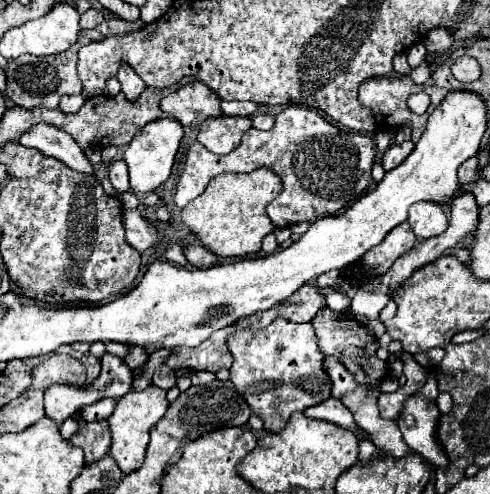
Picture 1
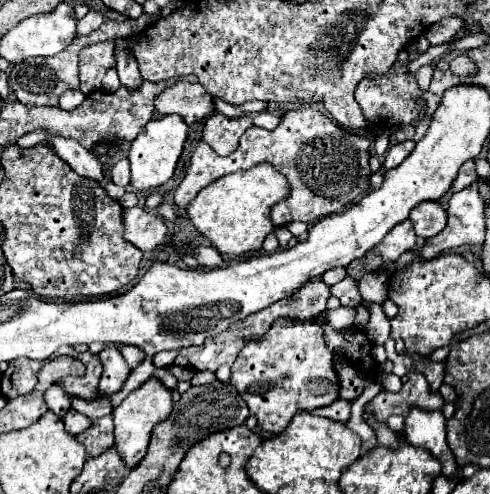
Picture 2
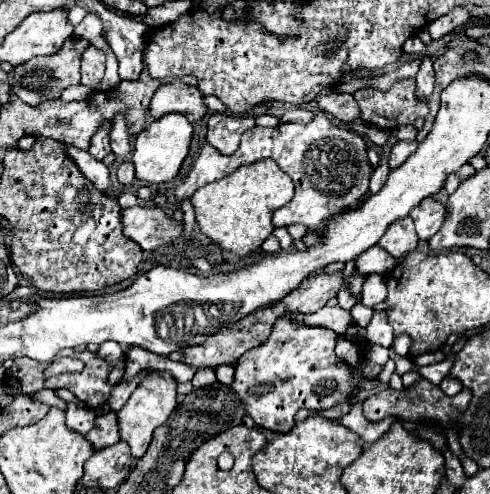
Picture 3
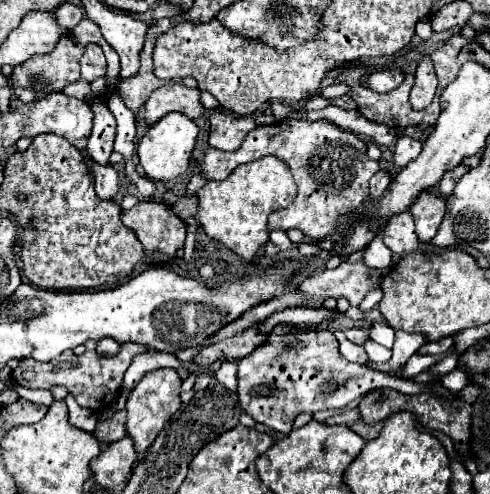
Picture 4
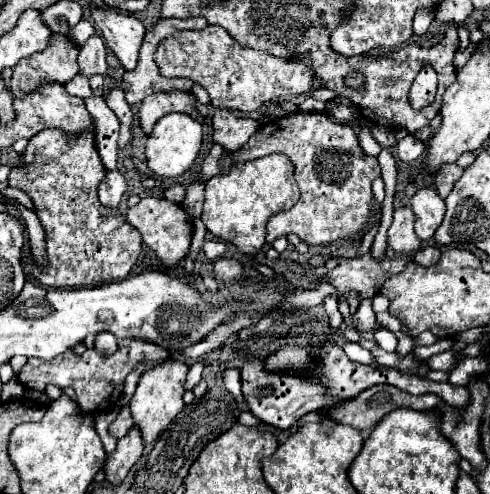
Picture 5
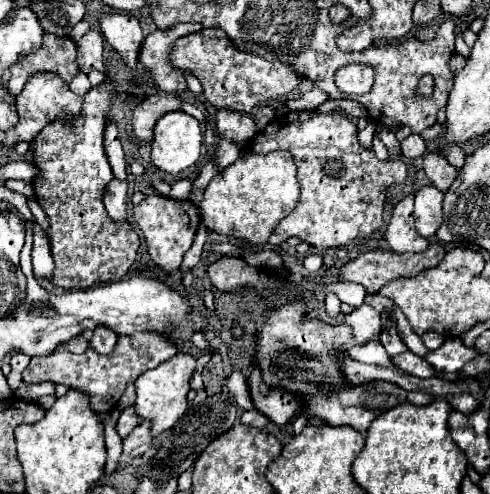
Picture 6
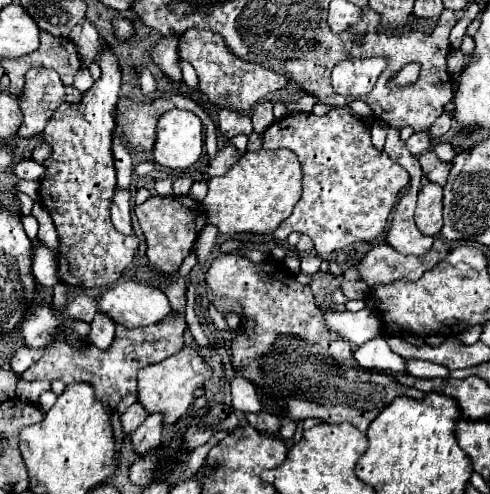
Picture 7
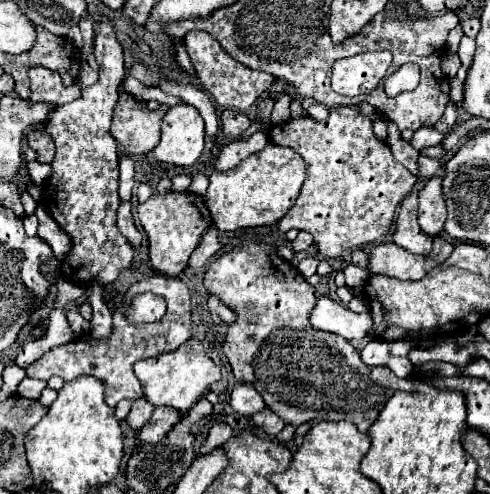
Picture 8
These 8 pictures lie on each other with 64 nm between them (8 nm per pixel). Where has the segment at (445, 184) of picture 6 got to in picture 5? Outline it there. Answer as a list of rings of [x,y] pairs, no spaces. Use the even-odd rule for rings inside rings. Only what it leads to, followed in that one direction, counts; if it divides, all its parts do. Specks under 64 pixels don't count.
[[[450,164],[446,168],[440,168],[440,174],[434,176],[434,182],[436,182],[436,190],[442,198],[446,198],[452,192],[452,188],[454,188],[456,180],[462,176],[462,172],[464,170],[458,164]]]

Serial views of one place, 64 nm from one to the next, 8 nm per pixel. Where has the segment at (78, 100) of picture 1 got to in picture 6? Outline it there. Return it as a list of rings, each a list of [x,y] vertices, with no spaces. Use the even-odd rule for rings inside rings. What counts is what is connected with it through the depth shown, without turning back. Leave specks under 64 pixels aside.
[[[78,72],[76,78],[68,84],[68,88],[80,96],[84,96],[88,90],[90,90],[90,82],[88,82],[88,76],[84,72]]]

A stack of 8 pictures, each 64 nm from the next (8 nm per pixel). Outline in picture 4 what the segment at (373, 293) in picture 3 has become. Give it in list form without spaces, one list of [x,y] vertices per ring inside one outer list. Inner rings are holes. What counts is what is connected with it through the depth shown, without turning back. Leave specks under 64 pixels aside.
[[[378,286],[378,288],[372,288],[372,290],[366,294],[366,298],[362,300],[360,308],[362,308],[362,310],[370,310],[370,308],[374,308],[380,300],[382,300],[382,288]]]

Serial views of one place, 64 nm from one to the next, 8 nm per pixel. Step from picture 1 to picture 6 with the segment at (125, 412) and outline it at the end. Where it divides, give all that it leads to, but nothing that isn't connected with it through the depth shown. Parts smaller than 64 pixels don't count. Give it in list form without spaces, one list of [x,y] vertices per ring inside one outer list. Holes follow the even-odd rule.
[[[176,354],[170,360],[166,360],[164,364],[160,364],[154,370],[148,370],[144,374],[138,376],[136,380],[136,414],[142,420],[150,420],[152,428],[152,438],[156,438],[158,434],[162,434],[164,430],[172,428],[174,422],[186,412],[188,408],[188,400],[186,394],[190,392],[190,378],[194,374],[194,366],[196,366],[196,358],[190,354]]]

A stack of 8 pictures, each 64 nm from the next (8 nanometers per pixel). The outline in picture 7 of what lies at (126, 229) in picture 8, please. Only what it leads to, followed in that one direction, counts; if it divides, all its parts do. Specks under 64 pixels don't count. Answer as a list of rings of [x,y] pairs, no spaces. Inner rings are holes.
[[[116,188],[114,190],[114,200],[112,200],[112,224],[126,234],[134,234],[132,230],[132,222],[130,222],[130,192]]]

